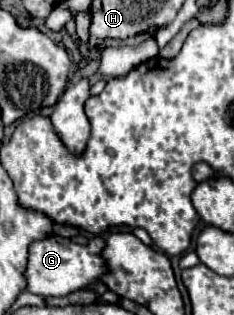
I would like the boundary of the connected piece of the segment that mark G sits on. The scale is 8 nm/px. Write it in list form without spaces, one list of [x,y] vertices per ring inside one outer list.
[[[50,235],[46,239],[34,241],[28,249],[28,265],[26,265],[26,289],[34,295],[68,295],[76,289],[82,289],[96,281],[104,271],[104,261],[100,257],[100,251],[104,249],[104,239],[94,237],[88,245],[76,245],[70,239],[60,239],[56,235]]]

